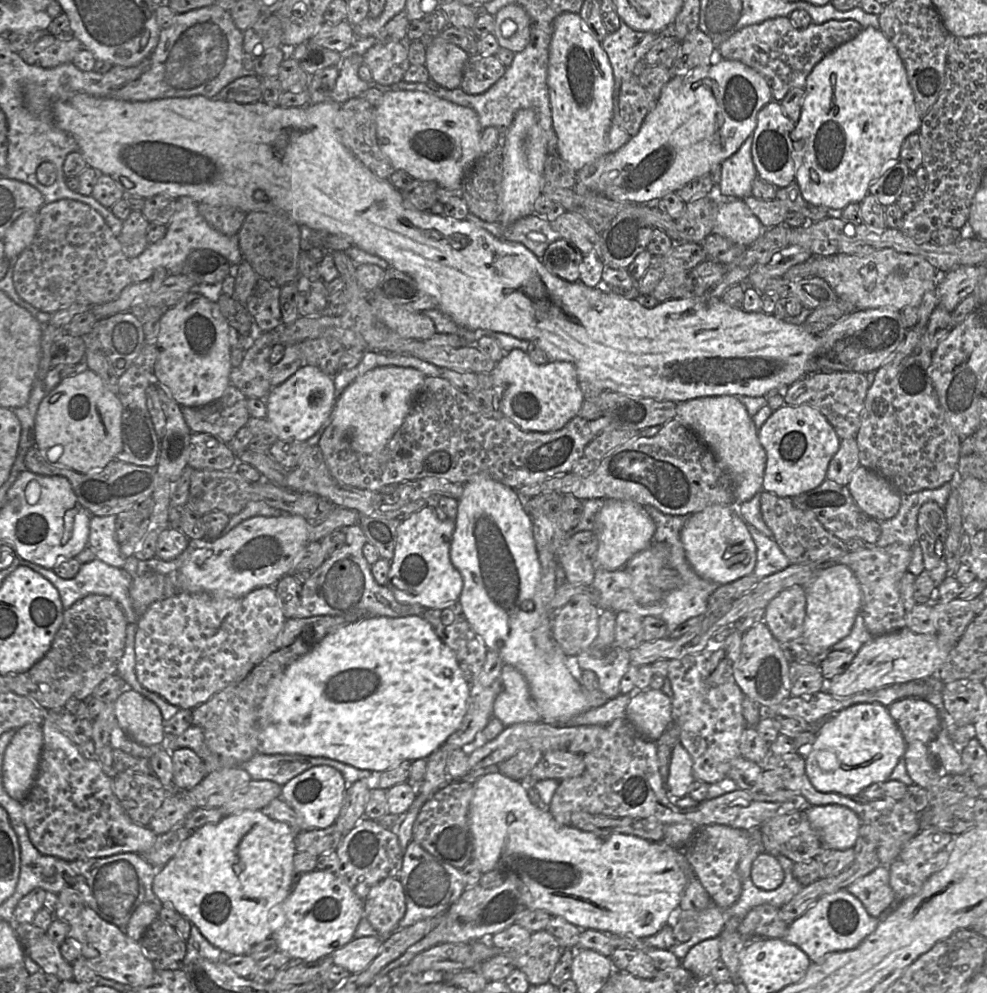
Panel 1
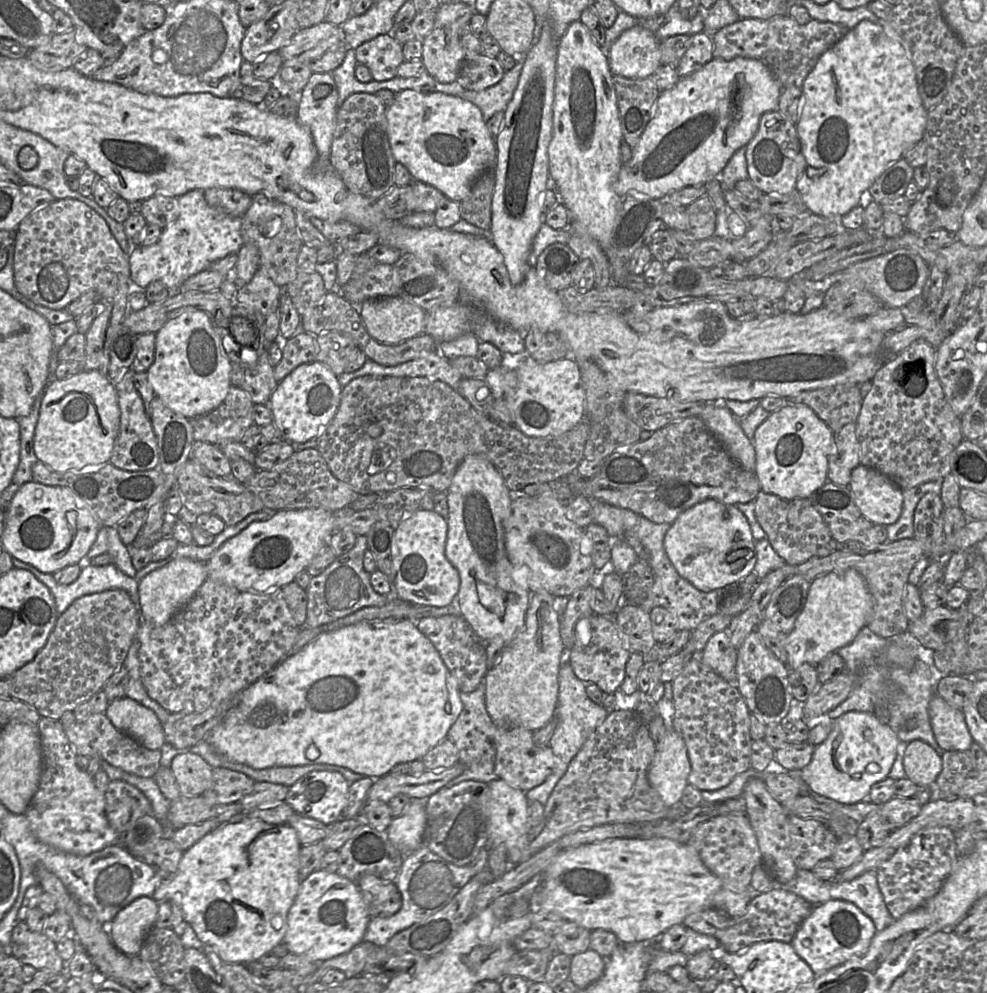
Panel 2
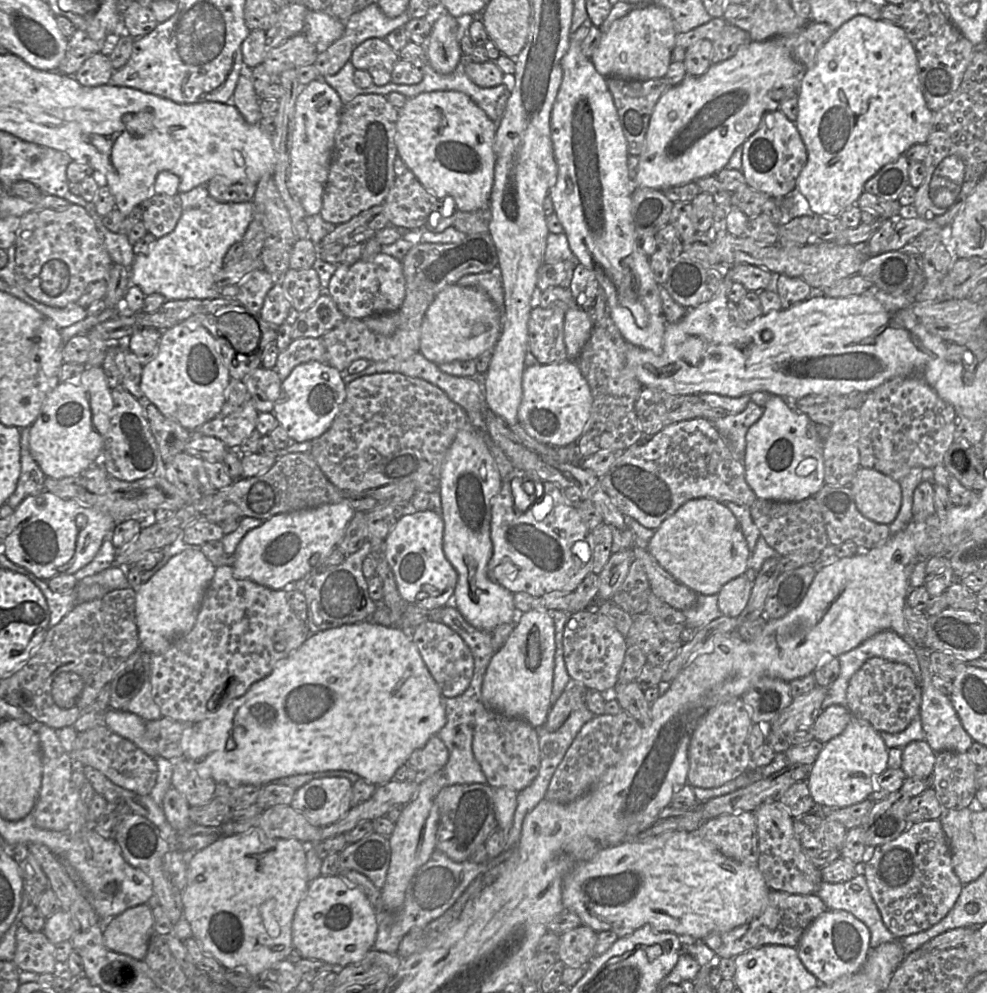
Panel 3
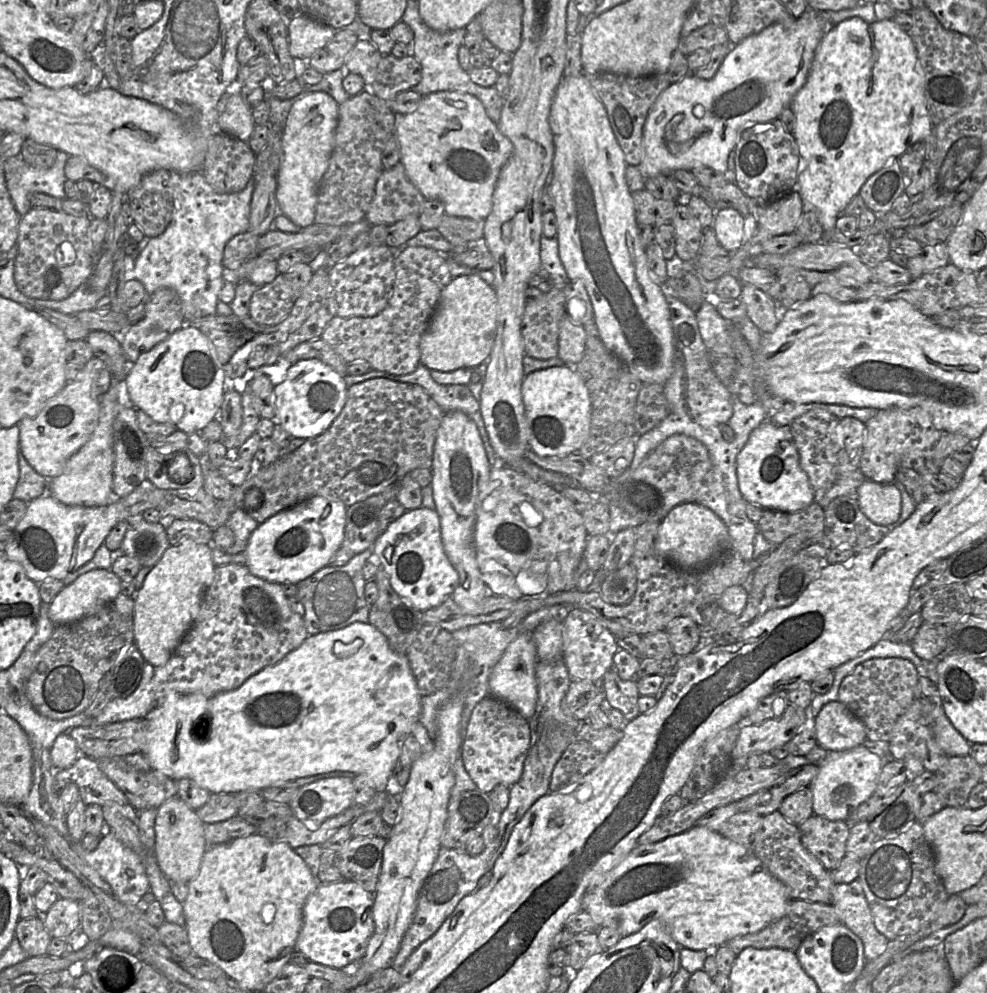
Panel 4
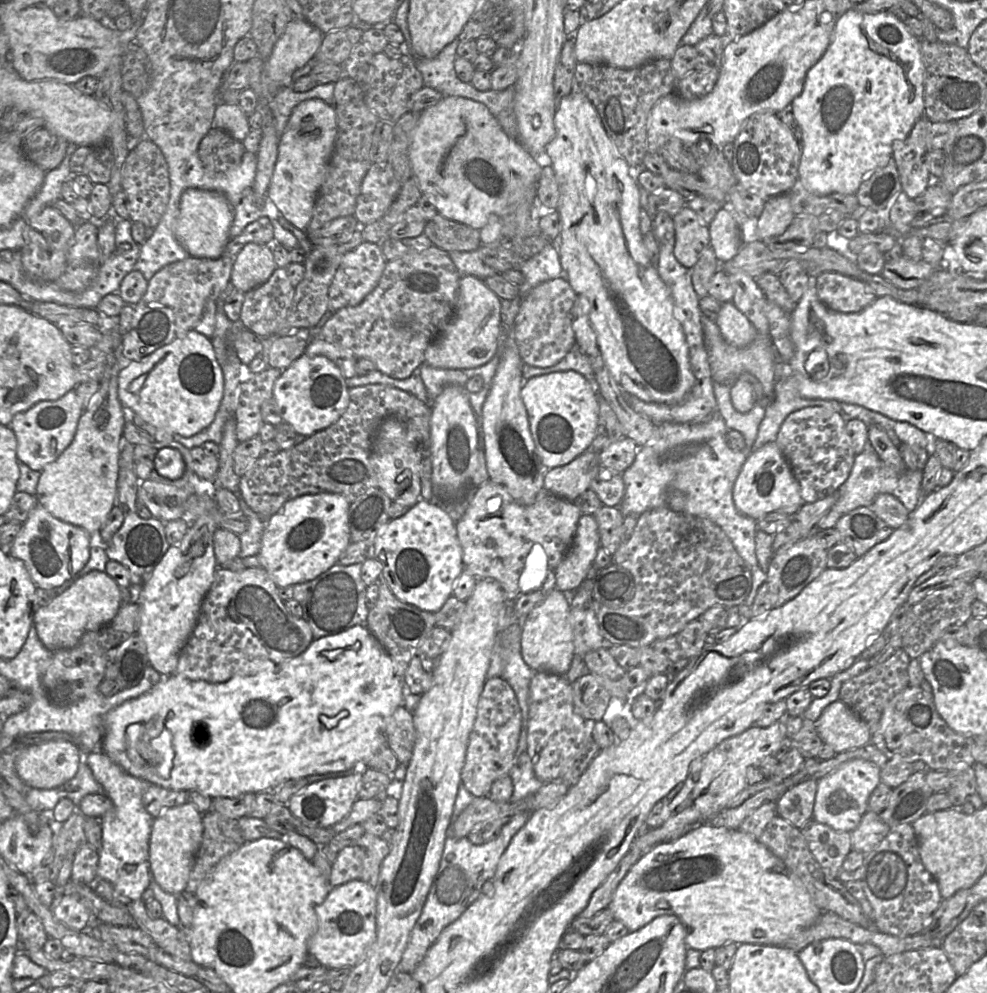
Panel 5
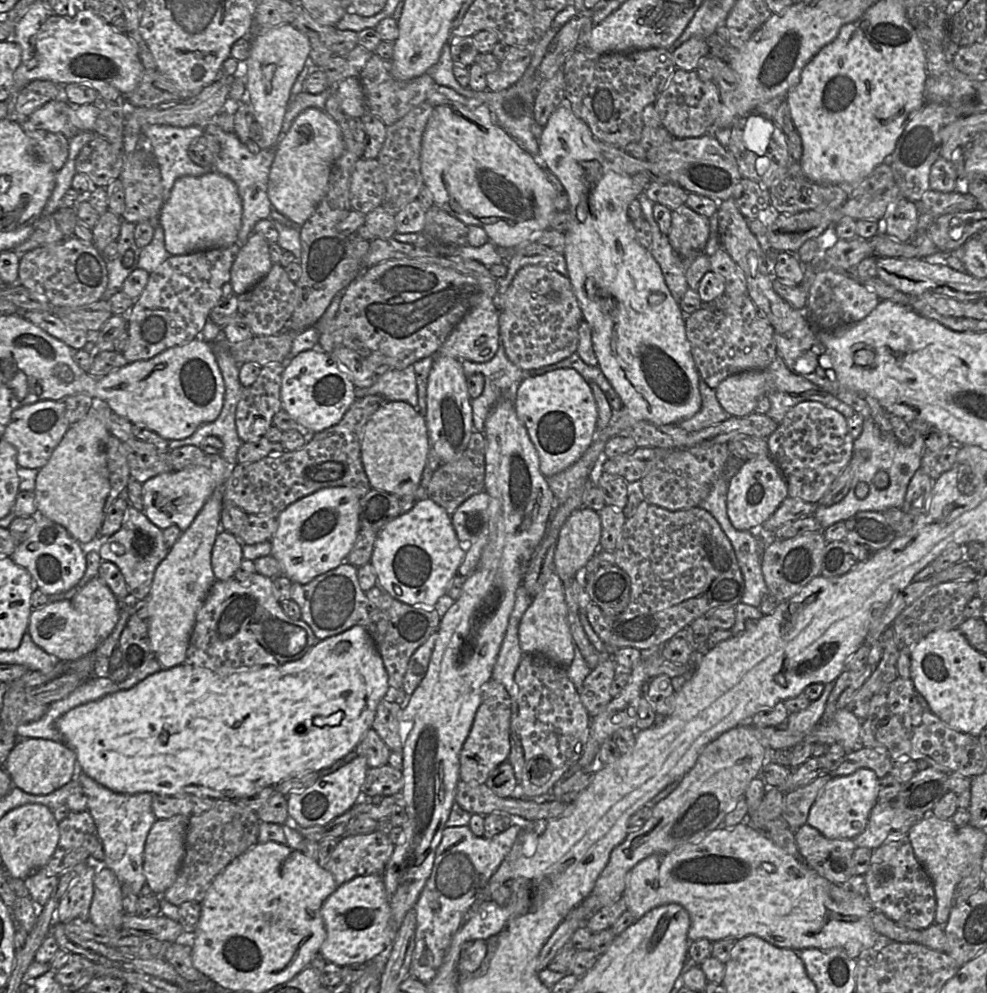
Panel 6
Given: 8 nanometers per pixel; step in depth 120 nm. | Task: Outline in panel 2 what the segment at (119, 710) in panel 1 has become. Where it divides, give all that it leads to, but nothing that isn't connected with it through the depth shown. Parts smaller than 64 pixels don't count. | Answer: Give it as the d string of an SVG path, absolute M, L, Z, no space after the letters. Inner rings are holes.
M127 696L109 703L105 715L120 731L136 739L149 750L166 748L163 726L149 708Z

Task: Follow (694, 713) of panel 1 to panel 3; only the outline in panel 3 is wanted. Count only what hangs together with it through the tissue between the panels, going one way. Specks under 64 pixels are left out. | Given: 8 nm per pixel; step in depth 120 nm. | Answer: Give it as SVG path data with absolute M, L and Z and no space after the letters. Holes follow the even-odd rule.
M741 697L711 709L694 730L689 747L687 784L692 787L717 788L748 772L752 758L747 744L752 721Z

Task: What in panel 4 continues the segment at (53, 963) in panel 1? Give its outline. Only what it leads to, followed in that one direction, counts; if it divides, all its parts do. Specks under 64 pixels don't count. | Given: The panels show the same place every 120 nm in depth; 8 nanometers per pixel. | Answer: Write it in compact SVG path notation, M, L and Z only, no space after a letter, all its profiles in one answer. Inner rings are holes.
M41 914L29 919L20 919L16 925L15 937L27 954L27 958L47 955L52 938L44 926Z

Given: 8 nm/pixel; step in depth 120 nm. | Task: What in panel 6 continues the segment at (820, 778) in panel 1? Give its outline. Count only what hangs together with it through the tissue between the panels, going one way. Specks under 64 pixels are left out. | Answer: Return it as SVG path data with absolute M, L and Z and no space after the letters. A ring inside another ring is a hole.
M861 768L851 775L833 777L819 791L806 824L816 828L829 839L851 839L866 828L869 816L878 802L879 778L868 768Z

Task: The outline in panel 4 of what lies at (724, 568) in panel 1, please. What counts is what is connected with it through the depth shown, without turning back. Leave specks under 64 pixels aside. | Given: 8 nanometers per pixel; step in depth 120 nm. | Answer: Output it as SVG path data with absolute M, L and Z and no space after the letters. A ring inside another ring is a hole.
M686 502L675 506L660 522L654 547L656 553L674 567L682 570L692 570L715 558L720 550L729 548L728 539L726 525L712 510L696 502Z

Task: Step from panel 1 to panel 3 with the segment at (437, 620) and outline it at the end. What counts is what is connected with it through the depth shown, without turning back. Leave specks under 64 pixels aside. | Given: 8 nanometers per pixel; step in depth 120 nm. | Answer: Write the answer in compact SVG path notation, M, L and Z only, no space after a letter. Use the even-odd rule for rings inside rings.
M427 621L414 629L412 640L431 676L438 684L442 696L456 697L466 691L473 677L474 659L469 647L459 634L442 622Z

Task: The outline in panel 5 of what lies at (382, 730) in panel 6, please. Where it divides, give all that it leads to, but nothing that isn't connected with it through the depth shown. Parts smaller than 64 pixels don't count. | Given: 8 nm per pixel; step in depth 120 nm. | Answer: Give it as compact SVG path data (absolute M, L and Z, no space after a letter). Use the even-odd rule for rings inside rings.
M399 706L388 719L386 729L387 745L397 757L399 763L408 765L416 740L413 714L404 706Z

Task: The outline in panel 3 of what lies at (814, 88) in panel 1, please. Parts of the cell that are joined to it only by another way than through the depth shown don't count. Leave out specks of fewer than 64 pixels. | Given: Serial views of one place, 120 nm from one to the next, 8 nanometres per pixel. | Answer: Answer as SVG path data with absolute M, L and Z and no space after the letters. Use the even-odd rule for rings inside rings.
M859 15L837 29L819 49L814 65L805 69L798 91L798 114L795 124L807 150L807 162L798 176L796 191L807 200L809 209L815 216L839 217L844 211L856 205L860 195L864 192L865 183L883 166L905 155L911 146L926 143L930 135L933 112L929 110L924 100L919 81L917 55L903 28L883 19L872 20L867 16Z

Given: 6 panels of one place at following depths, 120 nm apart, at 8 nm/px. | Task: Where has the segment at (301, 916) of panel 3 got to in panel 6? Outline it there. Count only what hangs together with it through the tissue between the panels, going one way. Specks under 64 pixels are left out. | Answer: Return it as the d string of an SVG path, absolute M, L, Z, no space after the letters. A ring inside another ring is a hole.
M358 876L338 888L324 901L321 915L326 929L326 938L319 953L328 962L340 967L352 964L364 964L380 954L386 947L392 946L397 932L391 927L391 909L387 900L383 876Z

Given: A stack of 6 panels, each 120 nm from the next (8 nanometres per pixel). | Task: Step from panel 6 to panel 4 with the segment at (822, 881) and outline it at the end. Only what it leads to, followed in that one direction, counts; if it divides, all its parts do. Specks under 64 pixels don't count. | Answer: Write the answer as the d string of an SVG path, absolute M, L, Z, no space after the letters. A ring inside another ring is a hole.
M693 826L691 829L682 833L668 836L658 842L649 844L637 844L632 851L611 871L603 875L596 884L590 888L582 901L584 911L587 911L599 928L611 927L617 929L622 937L638 932L652 920L659 920L669 931L673 940L679 947L699 951L712 951L726 943L732 938L762 930L772 922L782 918L788 908L791 898L786 887L772 876L765 868L763 863L746 847L731 841L722 836L717 831L705 826Z

